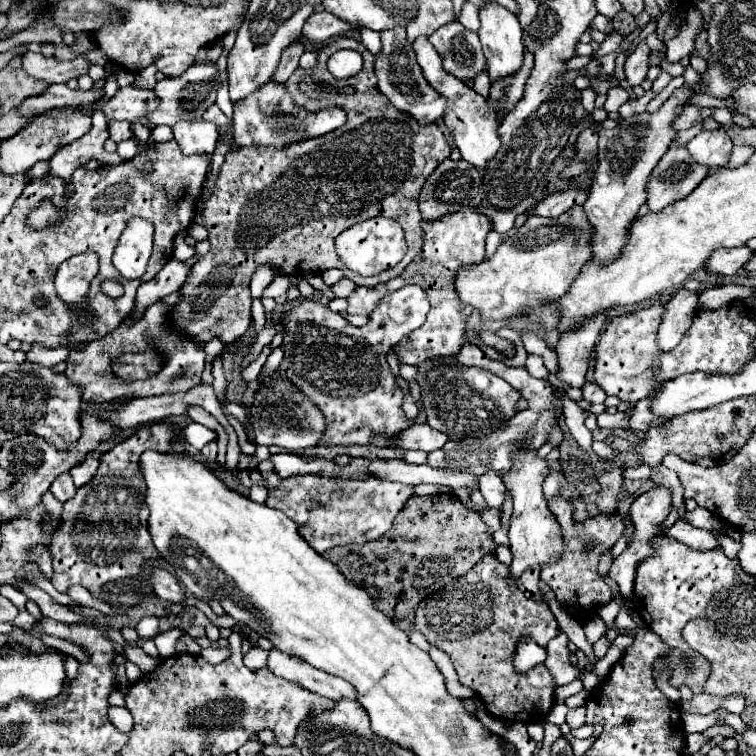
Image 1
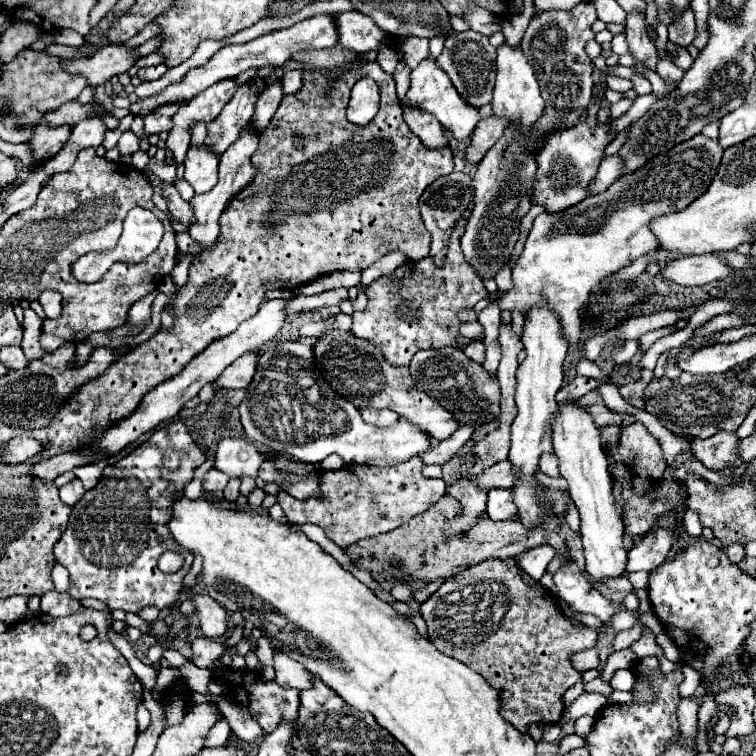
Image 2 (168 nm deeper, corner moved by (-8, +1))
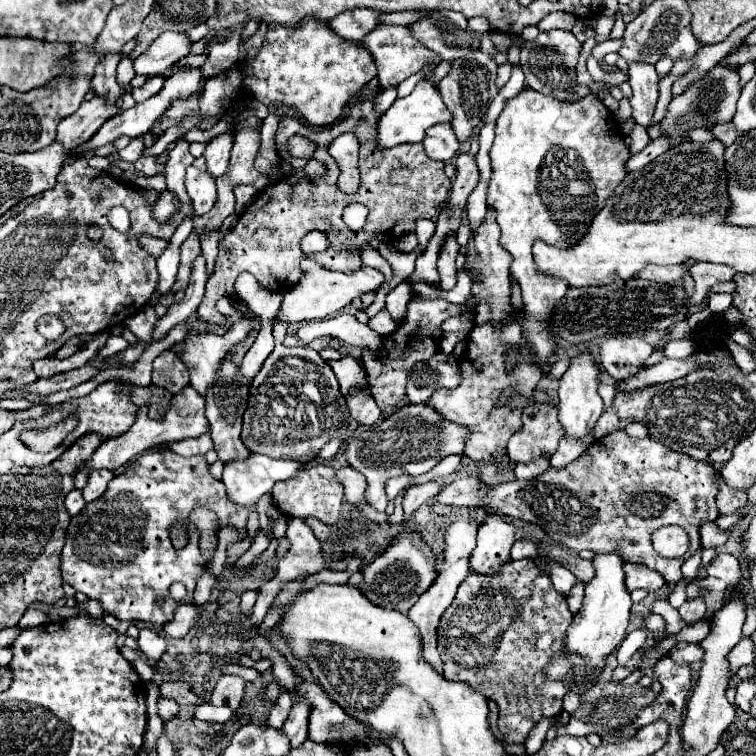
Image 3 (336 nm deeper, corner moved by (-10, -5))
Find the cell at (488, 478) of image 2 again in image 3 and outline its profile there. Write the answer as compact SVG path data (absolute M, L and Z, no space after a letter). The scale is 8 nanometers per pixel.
M538 457L528 463L514 463L512 473L518 479L532 479L536 475L542 475L548 469L550 469L550 457Z

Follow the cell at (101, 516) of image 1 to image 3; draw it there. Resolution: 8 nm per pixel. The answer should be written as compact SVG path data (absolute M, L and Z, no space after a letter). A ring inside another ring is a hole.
M168 449L146 451L134 463L130 463L130 467L122 475L114 477L114 481L108 485L108 491L100 497L100 501L96 501L96 507L94 503L88 503L82 513L72 517L66 531L66 545L62 549L60 561L64 581L76 591L84 593L86 597L100 601L104 611L116 617L118 621L144 621L154 625L164 625L172 621L178 603L170 597L170 585L176 581L184 583L188 591L184 603L190 603L192 591L200 577L200 567L206 563L206 559L200 553L202 535L196 525L190 525L188 545L180 551L172 547L168 527L174 521L188 519L188 515L198 507L206 507L216 515L216 531L232 525L238 531L240 539L246 537L248 511L244 511L244 507L232 507L232 503L228 503L228 497L224 495L224 485L210 475L204 457L182 457ZM158 599L164 599L162 607L158 607Z

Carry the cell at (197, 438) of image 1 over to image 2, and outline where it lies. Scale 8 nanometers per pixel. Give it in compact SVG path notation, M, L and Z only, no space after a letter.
M222 437L216 445L214 467L224 471L228 477L258 477L264 455L254 443L236 437Z

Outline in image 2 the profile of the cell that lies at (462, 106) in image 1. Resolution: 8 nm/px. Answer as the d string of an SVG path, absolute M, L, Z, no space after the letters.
M426 57L414 71L412 71L412 85L410 91L406 93L406 103L416 103L418 107L430 111L450 133L454 139L464 139L468 141L480 121L480 111L478 107L468 105L466 101L462 101L462 97L458 95L458 91L454 89L450 77L436 65L436 59Z

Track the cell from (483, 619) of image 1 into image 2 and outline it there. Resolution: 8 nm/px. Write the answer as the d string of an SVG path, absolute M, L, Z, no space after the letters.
M490 559L490 561L482 561L482 563L474 565L474 567L464 569L462 573L450 577L434 595L430 595L422 603L420 615L422 615L422 619L428 625L428 635L430 635L430 641L436 645L436 649L442 651L442 653L446 653L446 655L450 655L450 657L454 657L454 659L458 659L458 661L462 661L462 663L466 663L470 669L474 669L476 673L480 673L486 679L486 683L492 685L500 693L500 703L502 703L500 705L500 715L506 717L506 721L512 723L516 729L522 729L522 733L526 733L526 729L528 729L530 723L556 723L562 717L562 713L564 713L564 701L562 701L562 697L564 697L566 689L570 689L574 683L578 683L582 679L582 673L572 665L572 655L576 651L584 651L584 649L594 647L596 645L596 639L598 639L598 633L596 631L578 631L578 627L572 621L568 621L564 617L564 613L560 611L558 599L554 601L554 595L548 593L548 591L544 591L540 587L540 583L536 583L534 587L526 585L520 579L520 575L518 575L516 559Z

